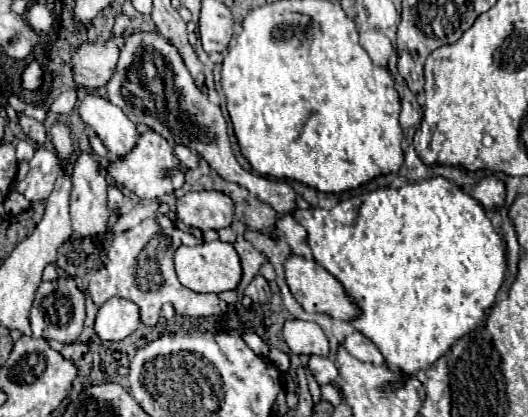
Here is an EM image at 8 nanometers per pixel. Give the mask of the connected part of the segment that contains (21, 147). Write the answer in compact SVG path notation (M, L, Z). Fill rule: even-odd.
M20 141L16 146L16 157L18 161L29 161L34 155L35 149L27 141Z

